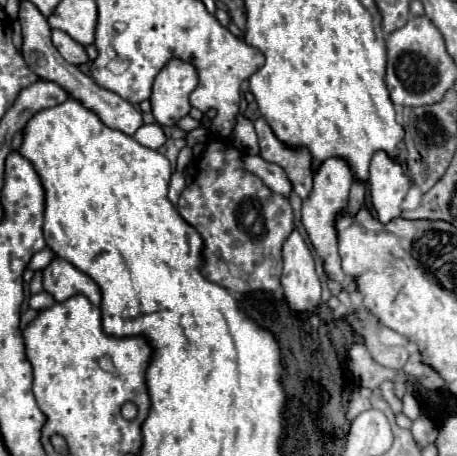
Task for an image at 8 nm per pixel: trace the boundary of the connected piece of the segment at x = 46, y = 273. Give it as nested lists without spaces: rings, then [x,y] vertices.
[[[55,258],[43,270],[43,288],[57,302],[69,300],[69,296],[83,294],[93,306],[101,304],[101,290],[97,288],[97,284],[81,270],[77,270],[75,266],[71,266],[67,260],[61,258]]]

